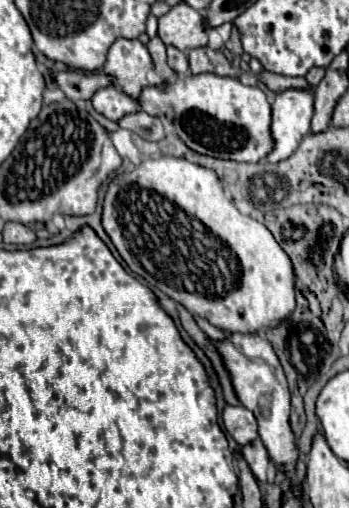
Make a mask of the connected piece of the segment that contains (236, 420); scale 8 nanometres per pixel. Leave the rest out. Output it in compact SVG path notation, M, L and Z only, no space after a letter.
M226 405L224 413L222 413L222 419L224 419L226 431L234 437L234 441L240 447L244 447L246 443L250 443L250 441L254 441L258 437L256 417L246 407L242 407L242 405L238 405L238 407Z

